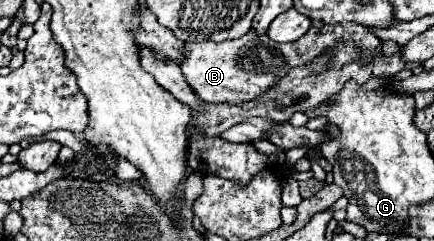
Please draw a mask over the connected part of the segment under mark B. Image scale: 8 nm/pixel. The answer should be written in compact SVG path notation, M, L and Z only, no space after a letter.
M314 21L304 37L292 43L276 43L268 35L258 37L254 31L246 33L240 39L230 39L222 43L214 41L200 41L200 43L184 43L186 61L182 63L182 73L186 75L186 81L190 81L190 87L202 97L206 103L232 103L242 105L256 97L260 97L266 89L272 89L278 85L282 77L288 75L290 69L302 67L312 63L320 53L324 53L332 43L340 41L354 41L360 49L358 63L364 67L378 59L380 55L380 39L374 35L370 27L358 25L358 23L338 23L338 25L326 25L322 21Z

